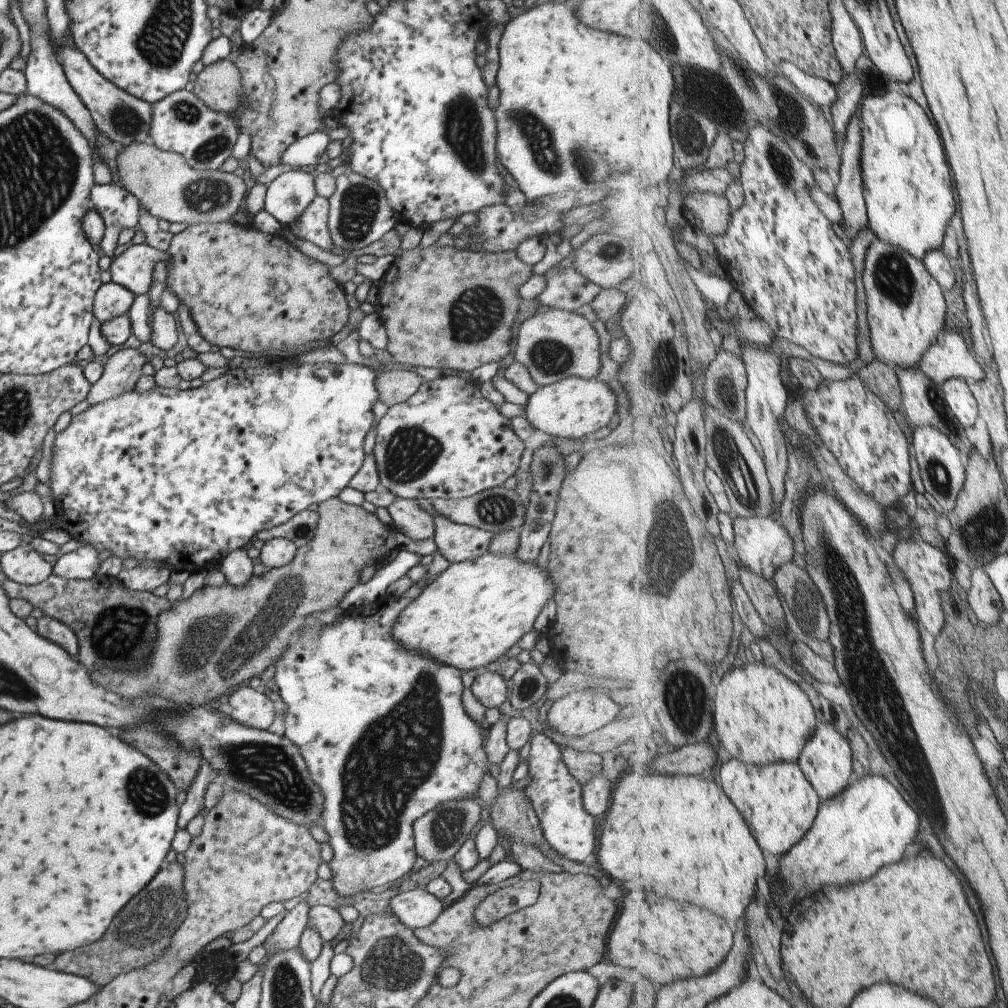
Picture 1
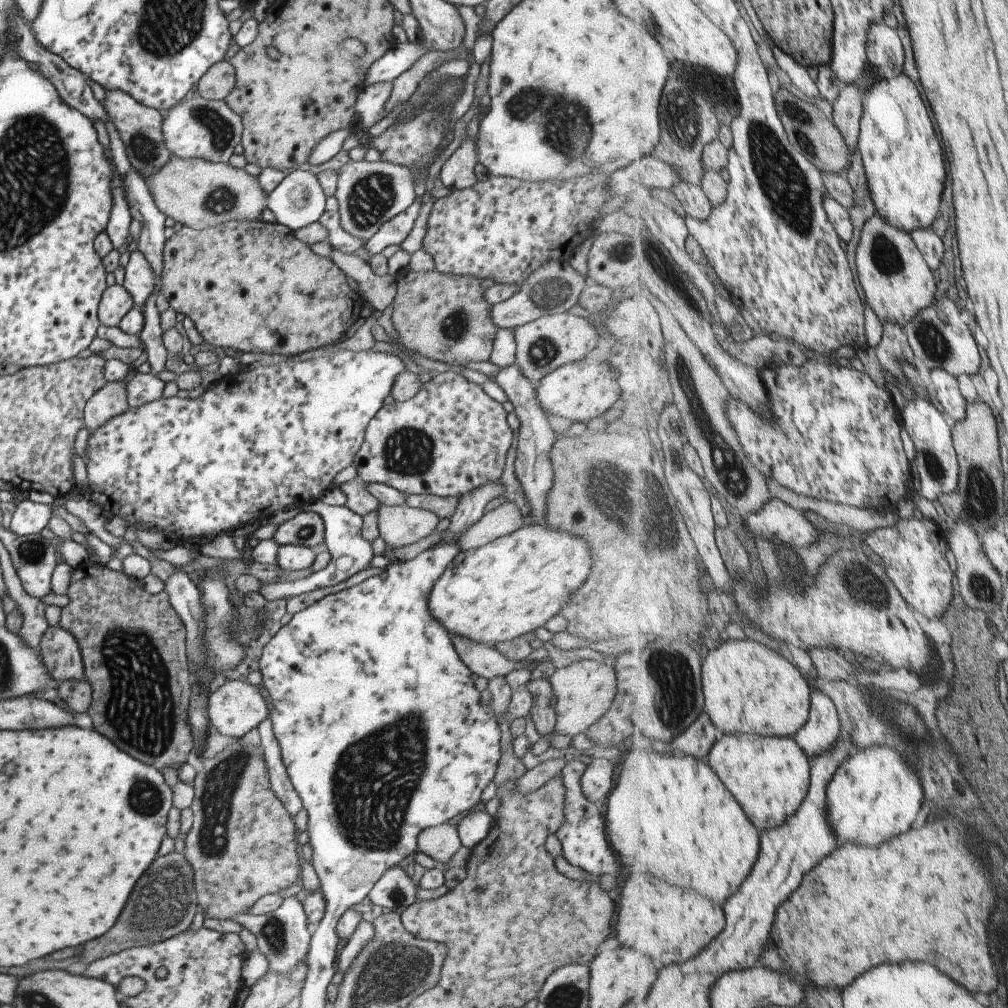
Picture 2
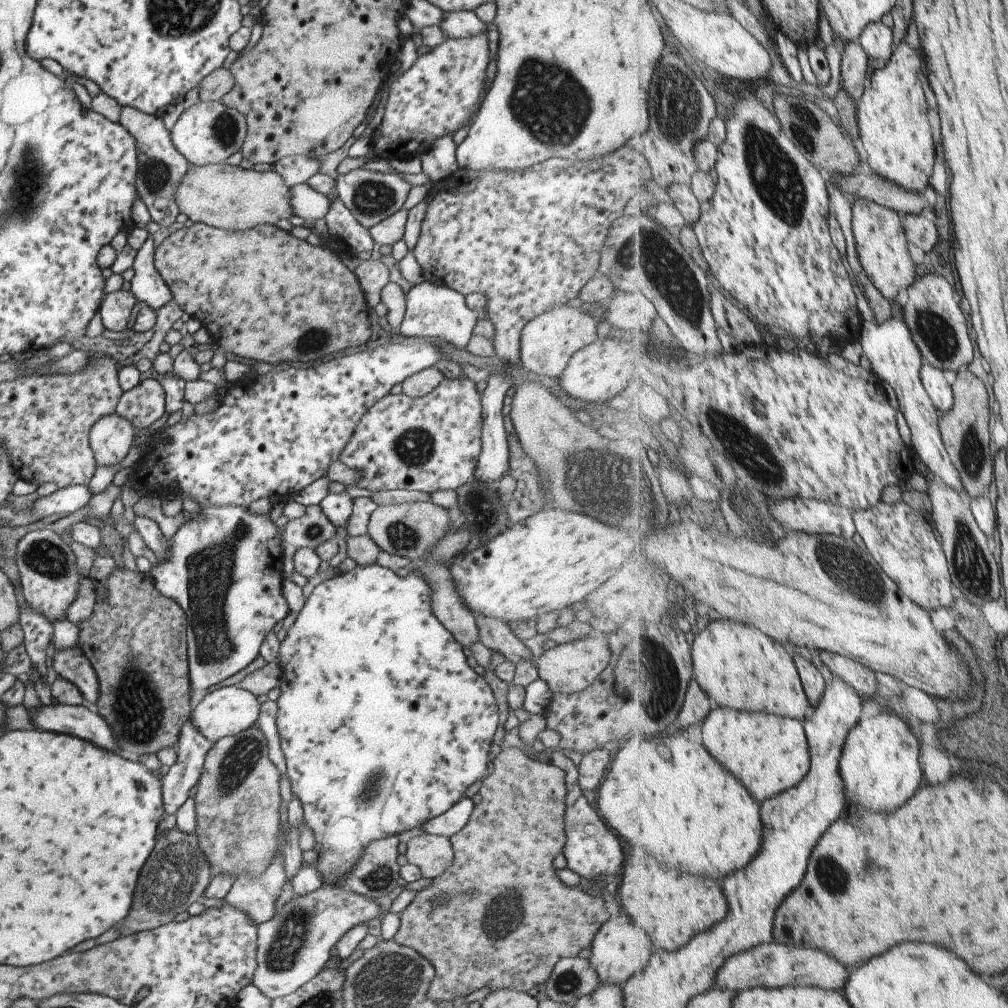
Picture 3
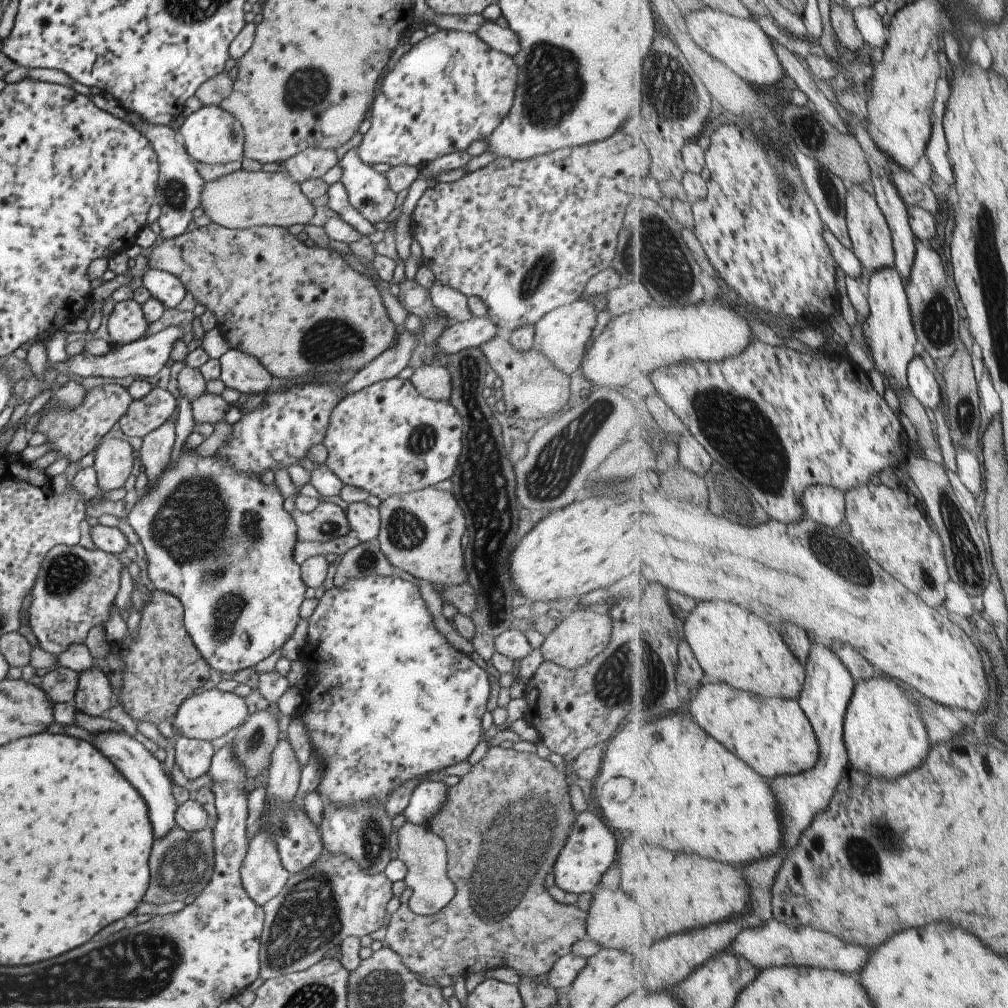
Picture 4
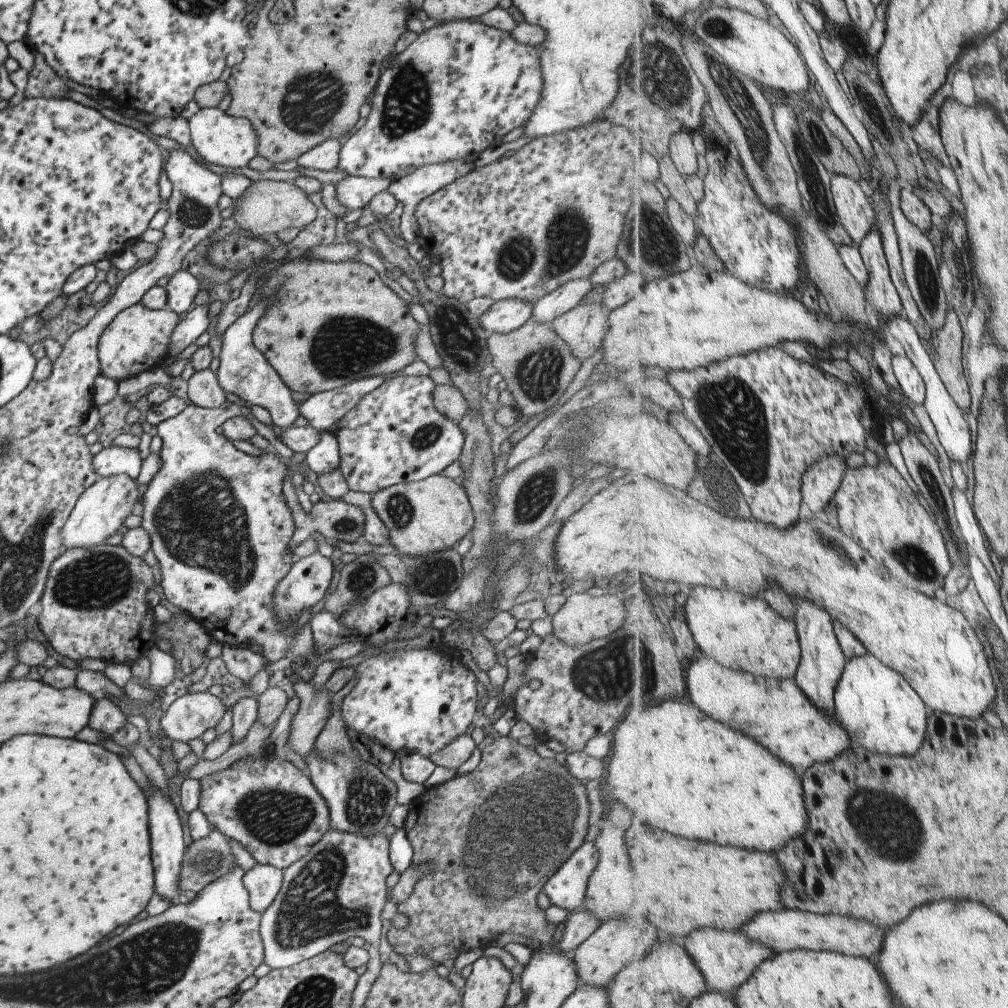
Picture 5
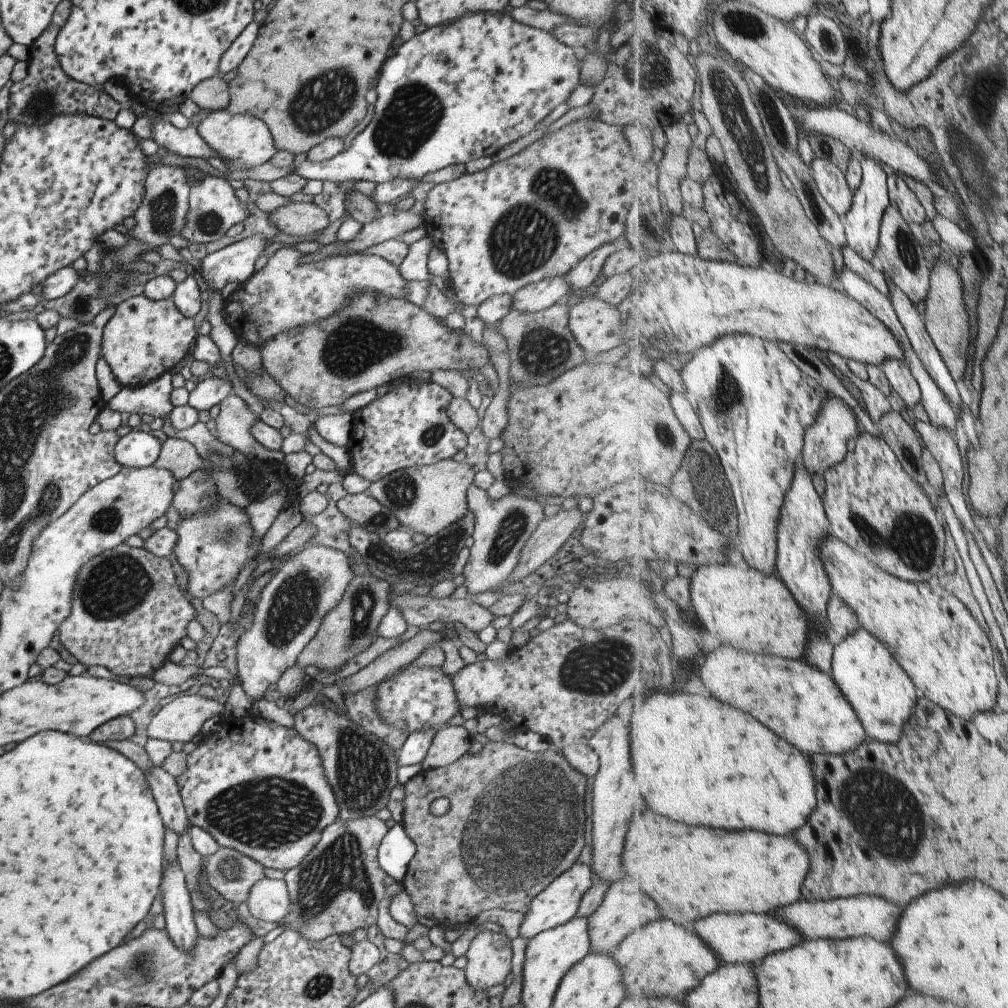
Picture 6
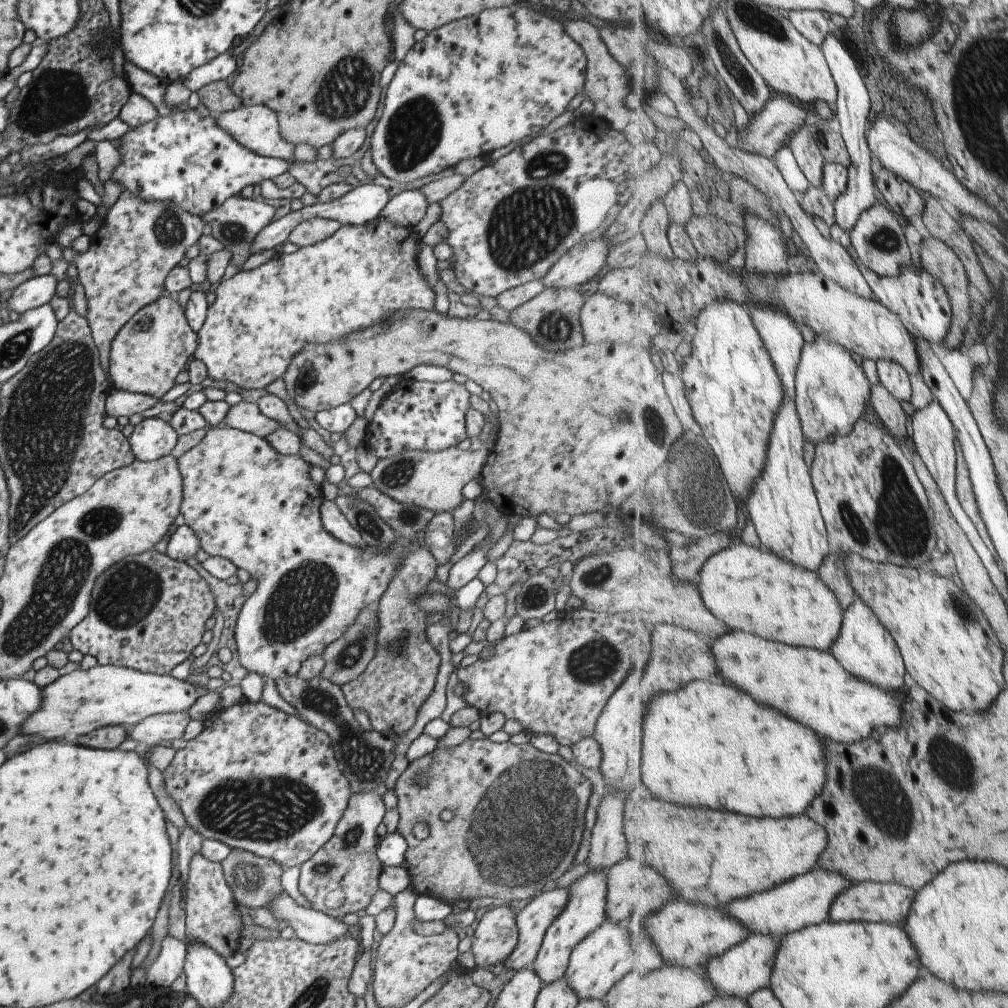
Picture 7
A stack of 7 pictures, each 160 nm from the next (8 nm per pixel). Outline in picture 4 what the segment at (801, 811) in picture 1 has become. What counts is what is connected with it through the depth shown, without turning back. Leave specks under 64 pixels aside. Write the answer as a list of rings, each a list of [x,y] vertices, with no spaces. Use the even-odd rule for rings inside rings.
[[[706,681],[691,695],[691,714],[715,740],[741,756],[751,768],[771,781],[781,775],[798,775],[816,767],[820,759],[819,738],[799,700],[760,697],[729,688],[727,684]]]

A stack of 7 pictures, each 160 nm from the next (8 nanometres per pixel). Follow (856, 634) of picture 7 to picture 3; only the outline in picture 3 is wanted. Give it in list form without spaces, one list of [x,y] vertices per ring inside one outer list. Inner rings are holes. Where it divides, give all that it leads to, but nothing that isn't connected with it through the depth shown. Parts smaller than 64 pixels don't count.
[[[881,709],[877,715],[860,721],[849,733],[840,760],[847,807],[863,805],[869,812],[890,815],[905,806],[919,790],[924,778],[920,764],[922,744],[910,724],[899,715]]]

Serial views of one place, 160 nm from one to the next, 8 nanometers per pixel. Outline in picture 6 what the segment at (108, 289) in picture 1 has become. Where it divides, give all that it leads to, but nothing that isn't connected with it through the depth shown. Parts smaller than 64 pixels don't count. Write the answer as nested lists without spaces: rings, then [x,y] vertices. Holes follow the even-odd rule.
[[[143,294],[131,296],[116,305],[113,316],[102,329],[100,356],[111,369],[111,373],[121,387],[135,389],[143,387],[156,380],[161,374],[168,372],[185,357],[195,341],[196,329],[188,317],[182,316],[172,304],[171,298],[161,301],[151,301]]]

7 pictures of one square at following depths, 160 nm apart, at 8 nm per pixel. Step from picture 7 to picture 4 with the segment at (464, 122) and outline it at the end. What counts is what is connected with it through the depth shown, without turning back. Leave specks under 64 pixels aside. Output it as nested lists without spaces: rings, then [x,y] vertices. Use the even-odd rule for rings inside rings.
[[[438,30],[411,45],[409,51],[383,76],[379,92],[372,100],[369,119],[357,146],[362,163],[418,167],[450,152],[465,151],[473,140],[484,139],[507,114],[516,85],[512,56],[497,52],[475,33]]]

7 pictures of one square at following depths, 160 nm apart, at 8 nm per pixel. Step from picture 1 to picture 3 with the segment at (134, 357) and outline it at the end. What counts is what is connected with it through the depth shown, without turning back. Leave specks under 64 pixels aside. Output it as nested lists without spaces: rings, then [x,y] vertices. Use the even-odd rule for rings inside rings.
[[[116,411],[97,419],[88,434],[95,466],[117,464],[132,446],[134,432],[134,426]]]

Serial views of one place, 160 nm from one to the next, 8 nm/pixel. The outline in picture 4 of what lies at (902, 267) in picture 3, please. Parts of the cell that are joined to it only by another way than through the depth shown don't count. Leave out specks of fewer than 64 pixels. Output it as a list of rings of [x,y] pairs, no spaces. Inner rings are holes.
[[[855,184],[848,190],[846,219],[854,244],[853,251],[871,274],[883,269],[896,268],[896,248],[894,247],[892,229],[889,226],[888,217],[885,216],[877,197],[869,186]]]

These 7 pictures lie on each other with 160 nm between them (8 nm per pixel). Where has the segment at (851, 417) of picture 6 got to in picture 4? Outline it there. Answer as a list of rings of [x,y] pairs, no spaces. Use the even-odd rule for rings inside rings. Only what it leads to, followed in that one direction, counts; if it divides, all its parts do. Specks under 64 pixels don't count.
[[[809,487],[804,492],[802,505],[806,518],[834,529],[839,529],[847,518],[846,496],[841,489],[835,487]]]

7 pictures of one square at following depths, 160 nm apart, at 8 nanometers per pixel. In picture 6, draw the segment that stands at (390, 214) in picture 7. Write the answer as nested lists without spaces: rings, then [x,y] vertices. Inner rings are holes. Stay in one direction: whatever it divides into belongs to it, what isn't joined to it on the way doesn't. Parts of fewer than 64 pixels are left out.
[[[411,210],[405,212],[393,211],[390,220],[381,216],[371,223],[363,225],[361,230],[357,232],[357,236],[349,242],[341,242],[341,240],[335,239],[334,244],[339,246],[339,250],[335,252],[334,256],[347,257],[387,240],[400,240],[406,231],[411,231],[421,224],[423,223],[420,220],[419,213],[413,213]]]

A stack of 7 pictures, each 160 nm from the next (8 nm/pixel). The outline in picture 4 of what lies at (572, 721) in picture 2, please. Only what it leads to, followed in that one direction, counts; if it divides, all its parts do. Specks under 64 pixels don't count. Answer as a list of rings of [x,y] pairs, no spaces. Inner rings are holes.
[[[567,607],[558,625],[548,635],[544,636],[540,645],[542,660],[551,661],[564,669],[576,669],[587,664],[610,641],[612,620],[610,614],[599,614],[591,610],[579,611]]]

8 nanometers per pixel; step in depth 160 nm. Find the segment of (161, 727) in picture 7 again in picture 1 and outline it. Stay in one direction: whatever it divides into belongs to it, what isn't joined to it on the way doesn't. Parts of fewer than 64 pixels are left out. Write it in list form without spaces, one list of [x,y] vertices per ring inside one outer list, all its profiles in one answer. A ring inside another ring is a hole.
[[[237,687],[224,699],[224,703],[229,714],[244,725],[267,729],[273,722],[273,704],[261,690]]]

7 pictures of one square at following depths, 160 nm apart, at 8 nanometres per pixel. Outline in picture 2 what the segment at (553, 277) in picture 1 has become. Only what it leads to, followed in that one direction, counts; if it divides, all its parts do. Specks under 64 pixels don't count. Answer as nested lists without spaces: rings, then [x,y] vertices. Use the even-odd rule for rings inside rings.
[[[550,260],[543,267],[537,267],[536,271],[531,272],[526,280],[522,282],[519,293],[511,296],[503,302],[490,306],[490,315],[492,321],[499,329],[513,329],[529,321],[534,321],[543,315],[551,313],[564,313],[571,306],[581,303],[580,294],[586,287],[588,280],[583,275],[577,273],[569,265],[569,261]],[[549,277],[559,279],[559,288],[557,292],[543,288],[543,280]]]

